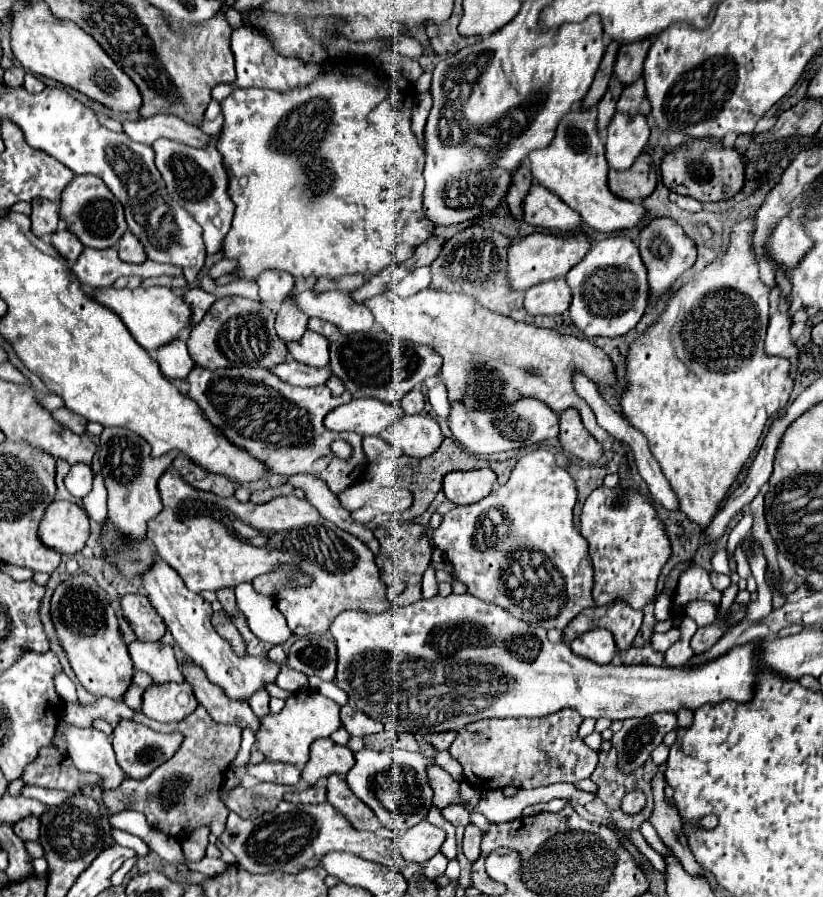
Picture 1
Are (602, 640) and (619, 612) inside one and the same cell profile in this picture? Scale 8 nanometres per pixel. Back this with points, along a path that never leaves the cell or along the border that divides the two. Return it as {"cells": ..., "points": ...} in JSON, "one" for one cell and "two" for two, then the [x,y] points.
{"cells":"two","points":[[569,645],[582,633],[602,628],[612,632],[617,651]]}

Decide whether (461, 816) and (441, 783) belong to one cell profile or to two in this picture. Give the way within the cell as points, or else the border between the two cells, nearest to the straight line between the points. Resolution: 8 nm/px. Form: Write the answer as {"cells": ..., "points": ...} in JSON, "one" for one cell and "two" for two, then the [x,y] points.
{"cells":"two","points":[[442,810],[445,809],[448,805],[460,804],[463,805],[467,810],[471,811]]}

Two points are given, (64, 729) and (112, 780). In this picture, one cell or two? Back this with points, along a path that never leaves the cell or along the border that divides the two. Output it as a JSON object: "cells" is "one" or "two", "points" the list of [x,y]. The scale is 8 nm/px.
{"cells":"one","points":[[87,757]]}

